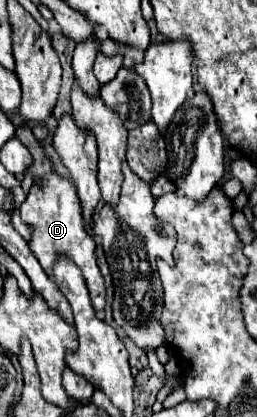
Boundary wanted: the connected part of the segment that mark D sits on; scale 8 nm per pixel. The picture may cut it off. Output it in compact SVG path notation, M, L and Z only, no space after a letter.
M48 174L42 180L42 184L32 186L28 198L20 206L20 216L22 216L22 220L26 224L32 226L32 236L30 236L28 246L30 246L32 254L38 258L38 262L42 264L42 268L46 270L48 278L52 282L56 282L56 278L52 274L54 262L58 258L62 258L62 256L70 258L82 270L82 276L86 280L86 286L88 286L94 310L102 310L104 308L106 290L104 290L102 274L98 270L96 256L94 256L96 242L94 242L94 236L86 230L86 224L84 224L84 218L82 218L80 198L78 198L74 186L64 176L60 176L60 174Z

